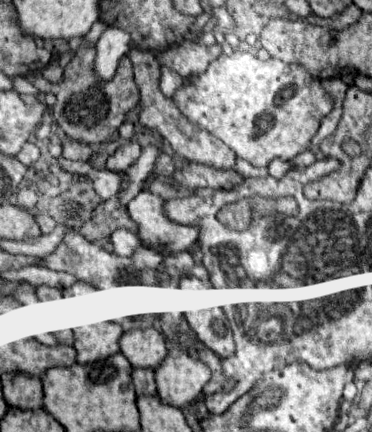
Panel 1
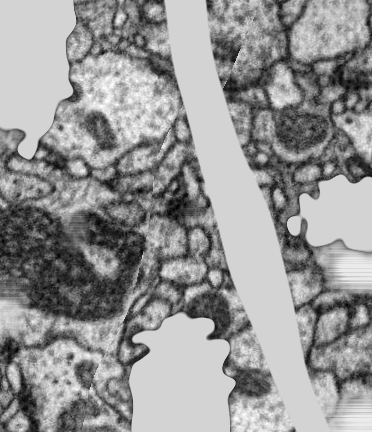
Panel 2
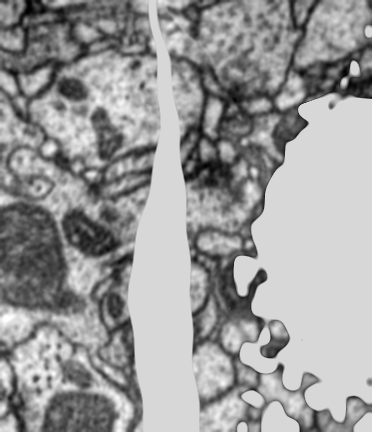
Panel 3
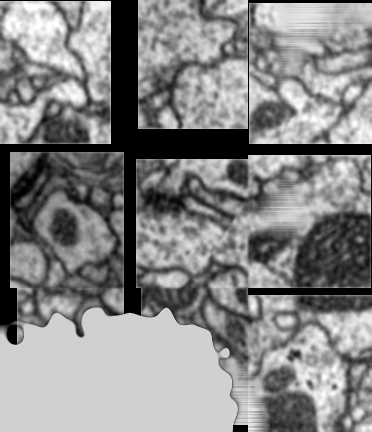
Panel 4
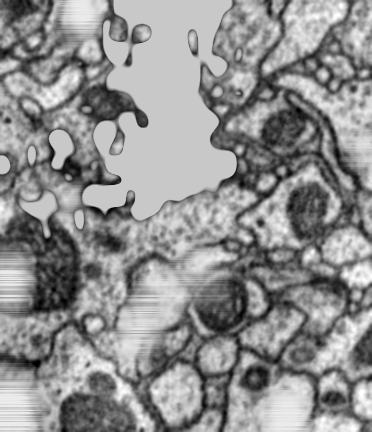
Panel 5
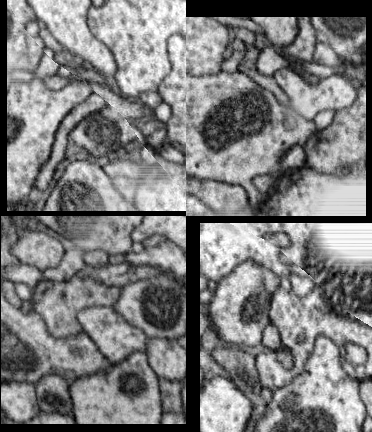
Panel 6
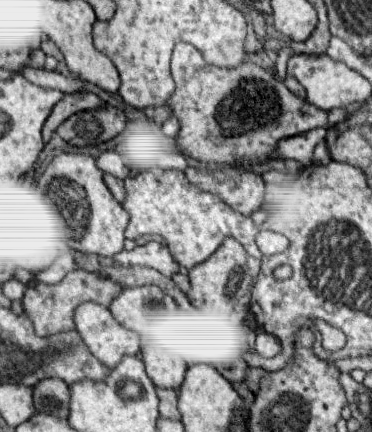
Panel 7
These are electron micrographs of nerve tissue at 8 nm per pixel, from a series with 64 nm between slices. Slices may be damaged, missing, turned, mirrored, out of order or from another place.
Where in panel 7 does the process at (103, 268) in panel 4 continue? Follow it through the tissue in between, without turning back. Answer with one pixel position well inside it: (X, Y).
(88, 262)

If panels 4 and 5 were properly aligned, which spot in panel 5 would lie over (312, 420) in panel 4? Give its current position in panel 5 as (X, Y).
(67, 425)

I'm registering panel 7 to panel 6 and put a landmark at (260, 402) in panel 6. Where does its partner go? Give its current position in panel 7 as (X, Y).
(237, 387)

